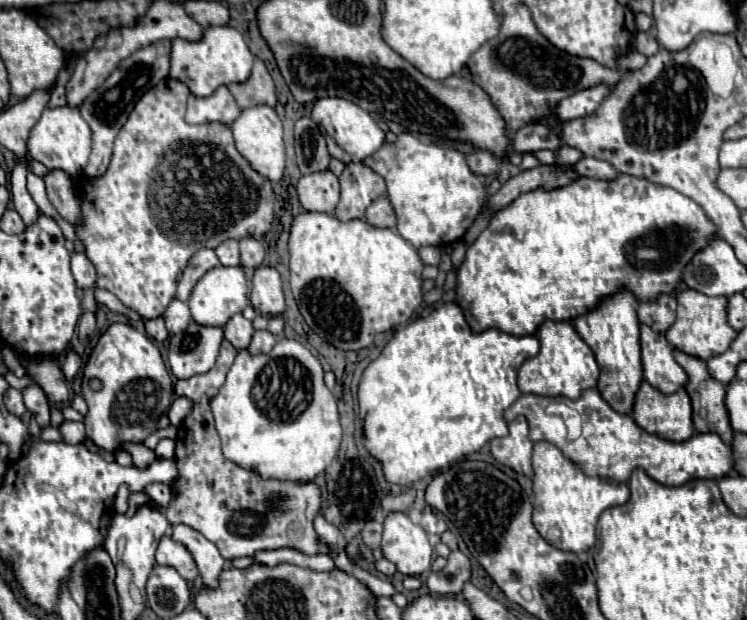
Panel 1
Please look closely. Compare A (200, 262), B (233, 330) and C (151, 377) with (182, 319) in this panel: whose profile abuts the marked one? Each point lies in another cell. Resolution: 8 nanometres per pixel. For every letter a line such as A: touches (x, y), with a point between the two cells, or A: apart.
A: touches (181, 300)
B: apart
C: apart

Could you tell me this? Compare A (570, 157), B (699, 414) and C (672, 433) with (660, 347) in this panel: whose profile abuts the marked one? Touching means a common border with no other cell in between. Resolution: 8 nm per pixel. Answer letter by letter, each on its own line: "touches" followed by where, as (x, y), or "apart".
A: apart
B: touches (681, 367)
C: touches (660, 390)

